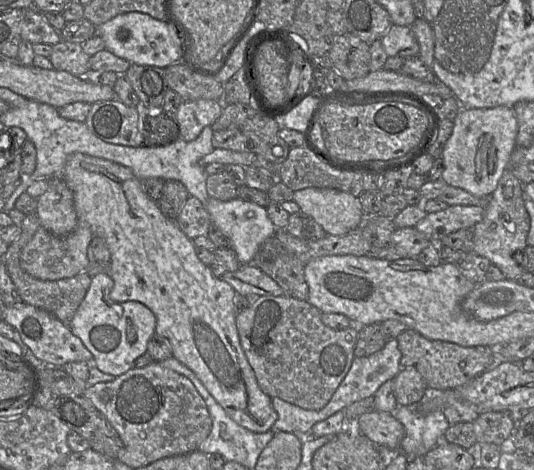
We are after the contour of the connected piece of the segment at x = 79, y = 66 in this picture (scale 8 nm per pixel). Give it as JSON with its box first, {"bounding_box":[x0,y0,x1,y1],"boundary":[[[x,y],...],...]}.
{"bounding_box":[49,40,90,76],"boundary":[[[63,40],[52,46],[49,57],[55,70],[66,71],[75,76],[85,74],[90,70],[89,58],[82,44]]]}

